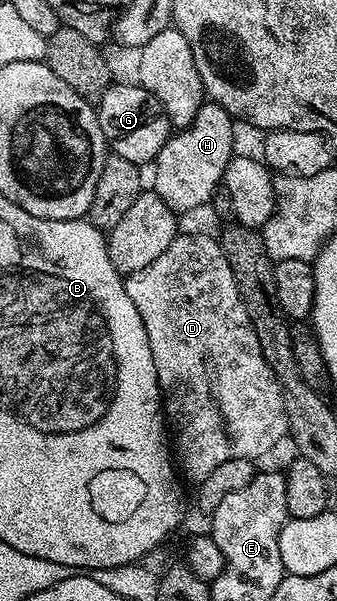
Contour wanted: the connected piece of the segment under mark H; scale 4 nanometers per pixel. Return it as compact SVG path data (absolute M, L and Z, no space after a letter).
M206 101L198 109L192 124L177 130L166 141L166 145L162 145L151 168L151 186L173 211L196 211L203 203L204 206L211 204L216 186L222 182L224 171L234 154L232 119L233 116L225 107Z

